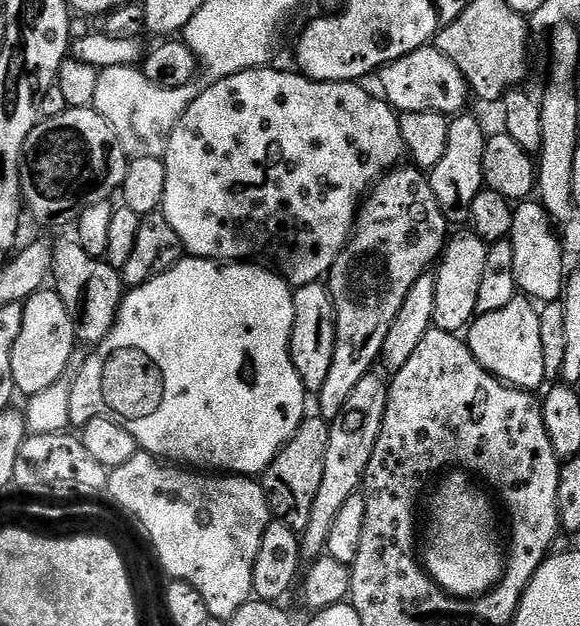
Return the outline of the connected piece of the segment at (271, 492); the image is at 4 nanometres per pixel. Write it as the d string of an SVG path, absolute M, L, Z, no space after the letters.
M318 415L304 416L293 439L289 443L285 443L285 447L275 456L271 466L261 475L261 484L265 491L265 499L271 508L272 518L285 523L290 529L302 531L309 523L309 514L313 512L313 499L317 499L317 490L321 487L321 474L325 471L325 450L329 447L330 430L330 424L322 417Z

